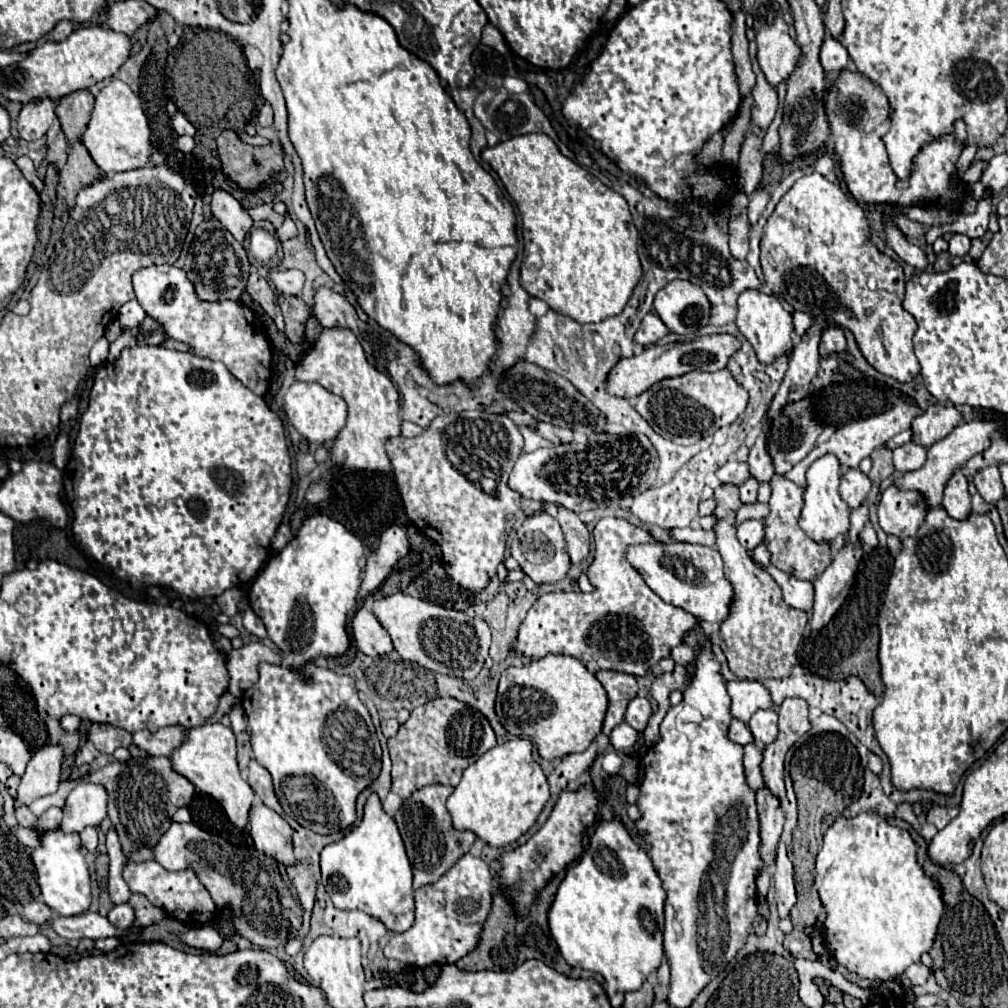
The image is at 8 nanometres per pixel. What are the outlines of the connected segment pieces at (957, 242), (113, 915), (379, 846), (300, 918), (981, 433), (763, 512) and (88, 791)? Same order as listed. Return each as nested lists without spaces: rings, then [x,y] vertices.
[[[954,234],[952,238],[950,238],[950,248],[948,248],[948,252],[952,254],[952,256],[966,256],[968,254],[968,250],[970,250],[970,238],[968,236],[964,236],[964,234]]]
[[[120,904],[120,906],[114,906],[108,914],[108,920],[118,926],[118,928],[130,928],[132,922],[134,922],[136,914],[134,914],[134,908],[130,904]]]
[[[376,792],[370,794],[358,826],[342,840],[328,844],[320,854],[322,884],[340,910],[362,910],[386,924],[390,932],[404,932],[414,922],[412,866],[392,816],[382,808]]]
[[[172,822],[170,830],[160,838],[160,842],[154,848],[156,862],[164,866],[166,870],[194,870],[198,880],[204,884],[204,888],[210,892],[214,904],[226,906],[230,910],[234,932],[248,942],[252,942],[258,948],[278,948],[286,946],[294,938],[306,938],[310,932],[310,916],[314,908],[314,894],[316,894],[316,880],[312,876],[310,866],[304,866],[296,862],[294,866],[284,866],[276,862],[274,858],[258,852],[252,846],[232,844],[228,838],[210,834],[196,824],[178,824]]]
[[[992,418],[986,420],[974,420],[974,422],[962,422],[958,424],[946,438],[934,442],[928,448],[928,458],[926,464],[920,470],[912,470],[912,472],[904,472],[898,478],[894,478],[894,486],[902,492],[920,492],[924,496],[926,508],[932,510],[936,506],[940,506],[942,502],[942,490],[944,490],[944,482],[948,482],[948,478],[952,476],[952,470],[956,470],[956,466],[966,464],[974,454],[984,452],[990,446],[990,434],[998,430],[998,422],[994,422]]]
[[[752,504],[752,506],[742,506],[740,510],[738,510],[738,514],[736,514],[736,520],[738,520],[738,524],[740,522],[744,522],[746,518],[756,518],[756,520],[762,520],[762,518],[766,517],[769,512],[768,504]]]
[[[78,782],[64,806],[64,818],[60,828],[64,832],[82,832],[86,826],[98,826],[106,818],[108,794],[102,784]]]

